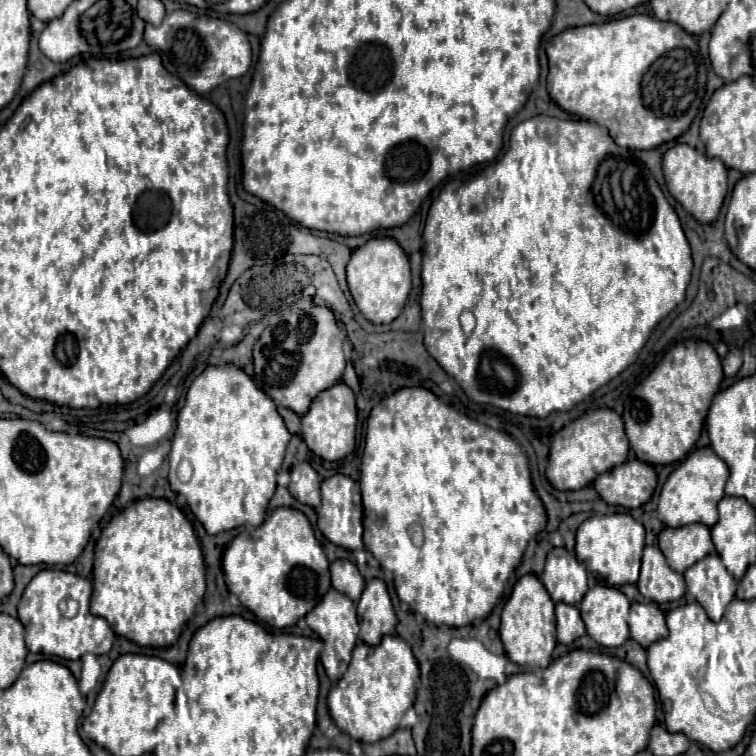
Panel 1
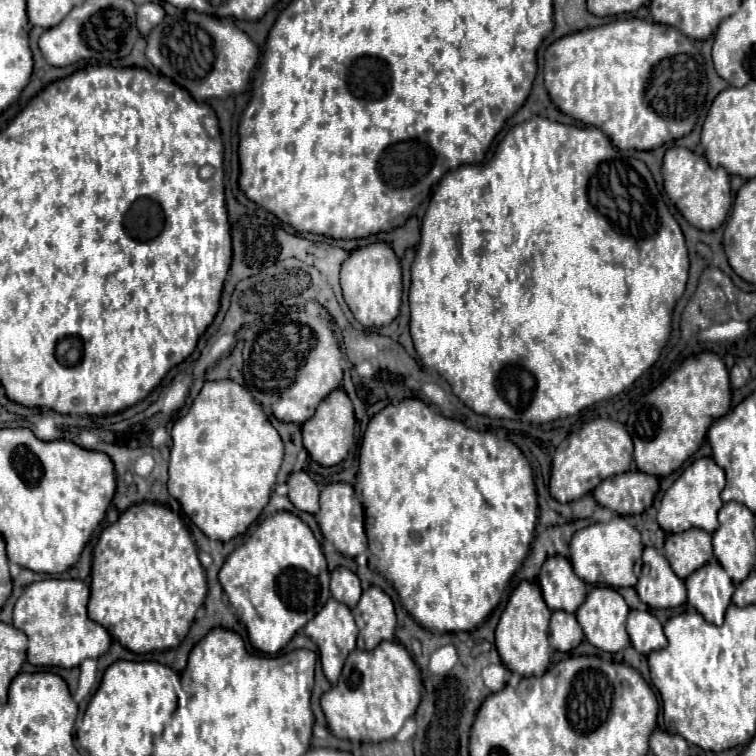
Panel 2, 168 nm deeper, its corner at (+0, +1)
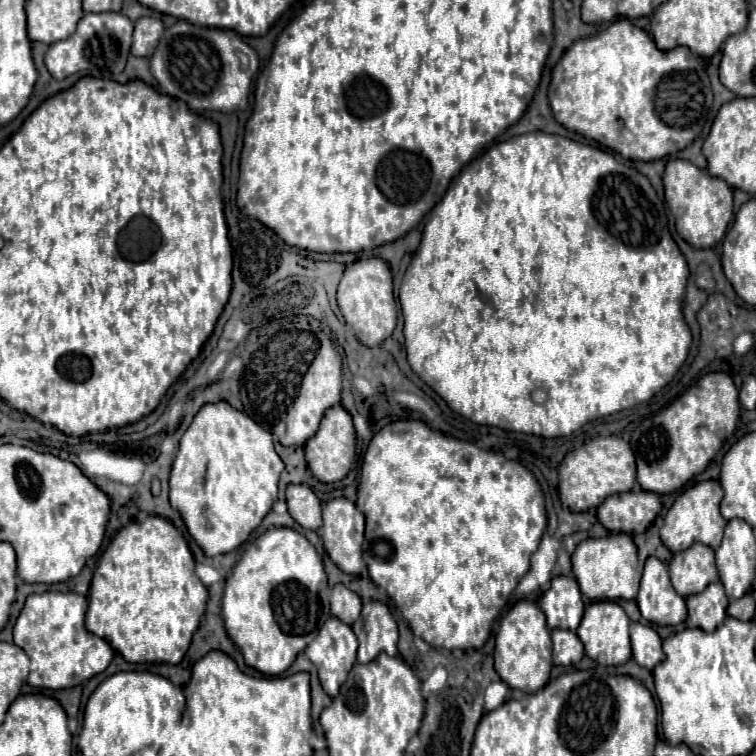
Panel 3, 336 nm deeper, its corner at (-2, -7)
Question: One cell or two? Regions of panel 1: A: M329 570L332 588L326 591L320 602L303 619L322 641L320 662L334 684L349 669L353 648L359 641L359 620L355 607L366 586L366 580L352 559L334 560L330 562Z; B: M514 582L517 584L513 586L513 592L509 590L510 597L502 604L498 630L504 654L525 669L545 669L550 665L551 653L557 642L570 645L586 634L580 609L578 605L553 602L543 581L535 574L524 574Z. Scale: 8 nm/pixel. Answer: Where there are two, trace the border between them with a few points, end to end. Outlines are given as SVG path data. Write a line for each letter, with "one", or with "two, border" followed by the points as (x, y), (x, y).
A: two, border (332, 588), (344, 593), (355, 603)
B: two, border (556, 603), (554, 606), (555, 637), (558, 641)

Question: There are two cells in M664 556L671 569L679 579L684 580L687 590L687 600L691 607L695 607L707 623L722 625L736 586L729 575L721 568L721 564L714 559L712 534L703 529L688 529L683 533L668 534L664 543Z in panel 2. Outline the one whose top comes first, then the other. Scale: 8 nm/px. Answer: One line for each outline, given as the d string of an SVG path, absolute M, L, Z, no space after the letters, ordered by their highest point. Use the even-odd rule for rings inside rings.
M696 528L668 534L663 552L675 575L684 580L714 558L712 534Z
M716 559L697 569L684 579L687 600L707 623L722 625L736 586Z

